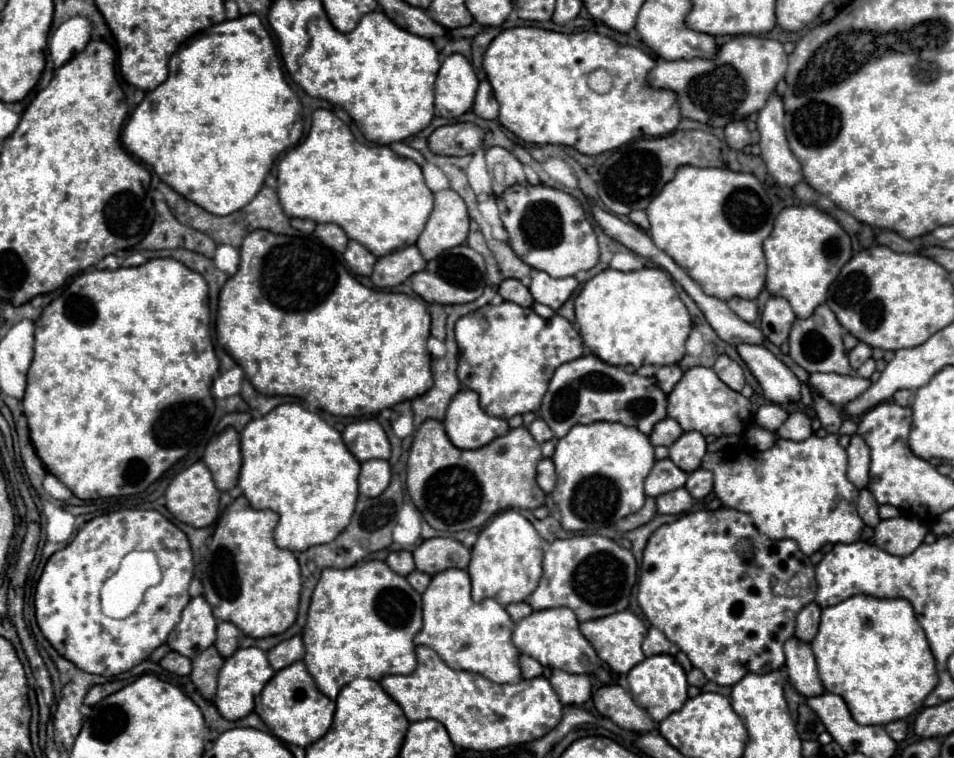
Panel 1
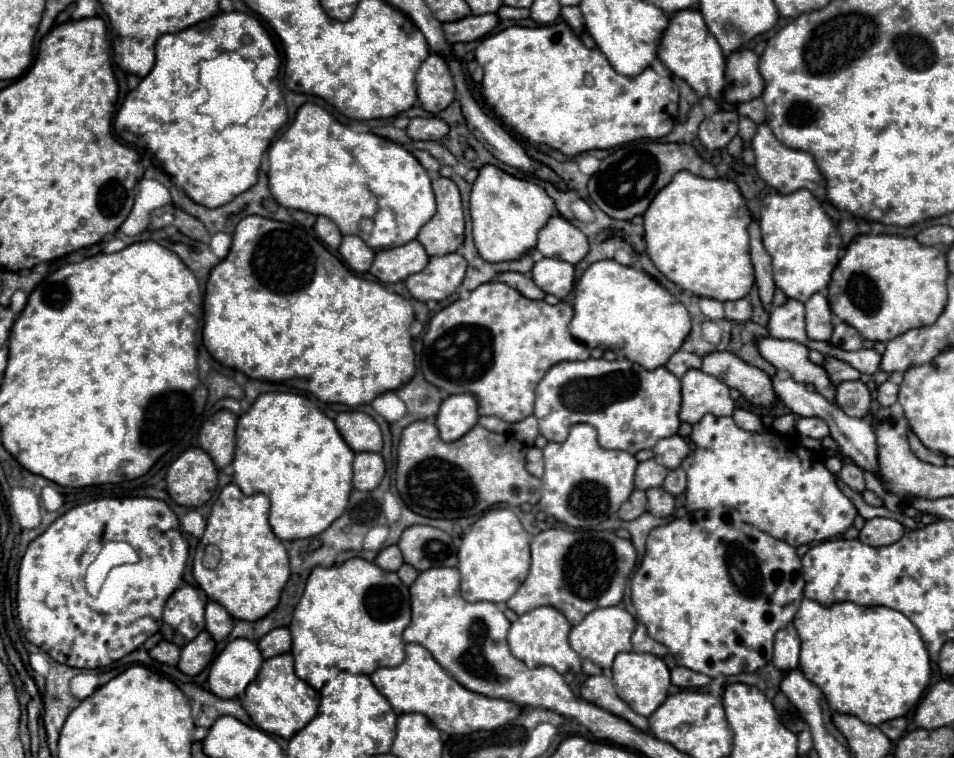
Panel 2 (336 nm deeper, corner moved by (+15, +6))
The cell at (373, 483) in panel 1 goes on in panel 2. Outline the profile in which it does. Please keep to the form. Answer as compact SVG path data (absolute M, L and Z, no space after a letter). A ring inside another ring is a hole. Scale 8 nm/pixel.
M359 452L353 462L353 486L357 490L375 490L385 476L383 456L377 452Z

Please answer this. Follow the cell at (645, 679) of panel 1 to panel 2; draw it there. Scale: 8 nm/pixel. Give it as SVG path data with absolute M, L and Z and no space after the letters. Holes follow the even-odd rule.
M623 652L615 656L613 682L621 700L625 700L641 716L651 716L665 702L667 690L671 686L669 668L665 666L665 662L653 654L639 654L639 652Z

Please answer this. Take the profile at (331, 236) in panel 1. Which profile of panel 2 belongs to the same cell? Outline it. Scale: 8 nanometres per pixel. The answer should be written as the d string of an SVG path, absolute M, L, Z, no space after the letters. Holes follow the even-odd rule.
M319 216L317 222L315 222L315 234L333 250L339 248L341 240L343 240L343 234L339 232L339 228L325 216Z

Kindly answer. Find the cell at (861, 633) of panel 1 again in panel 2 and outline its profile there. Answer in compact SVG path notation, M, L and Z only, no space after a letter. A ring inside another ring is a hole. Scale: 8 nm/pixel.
M803 598L799 612L795 614L793 626L801 640L799 668L807 680L813 680L825 694L833 712L853 714L865 724L879 726L887 720L905 716L917 706L925 688L931 680L931 662L927 648L913 622L887 606L859 606L853 602L837 602L823 606L815 600Z

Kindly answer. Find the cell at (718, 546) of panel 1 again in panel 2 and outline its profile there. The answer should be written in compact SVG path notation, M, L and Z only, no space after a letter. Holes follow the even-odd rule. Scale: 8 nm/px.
M727 506L697 510L655 528L647 538L647 554L631 578L637 621L647 626L653 640L669 648L679 666L711 678L755 672L771 662L773 636L793 620L799 608L797 600L799 604L803 600L803 590L803 566L795 548L745 524Z

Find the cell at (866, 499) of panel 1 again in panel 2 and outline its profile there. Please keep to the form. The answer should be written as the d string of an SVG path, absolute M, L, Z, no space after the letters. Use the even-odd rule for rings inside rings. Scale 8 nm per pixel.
M853 462L843 464L843 470L839 472L839 478L853 490L863 492L865 490L865 480L863 480L863 470L859 466L855 466Z

